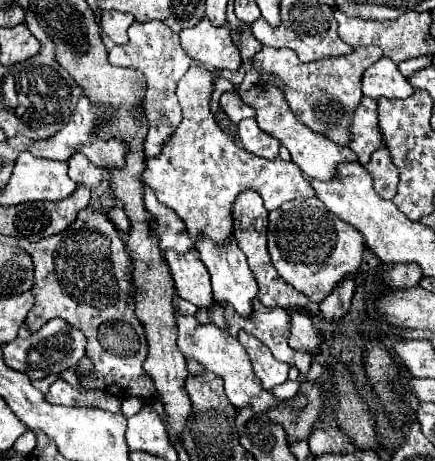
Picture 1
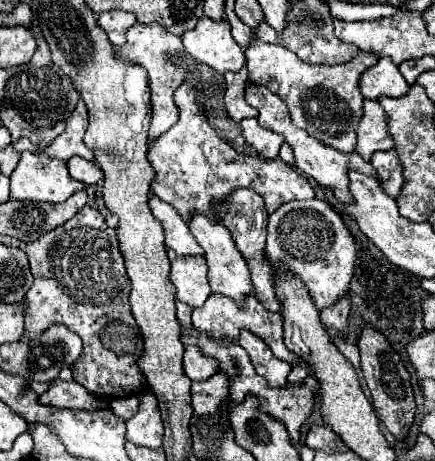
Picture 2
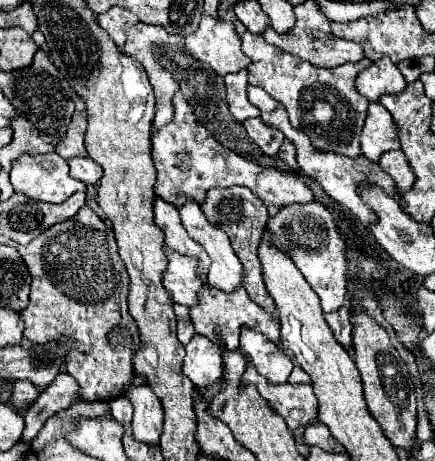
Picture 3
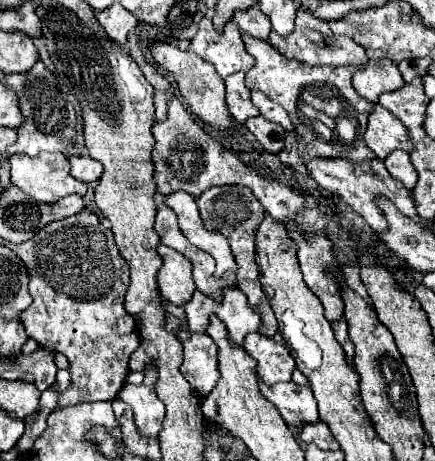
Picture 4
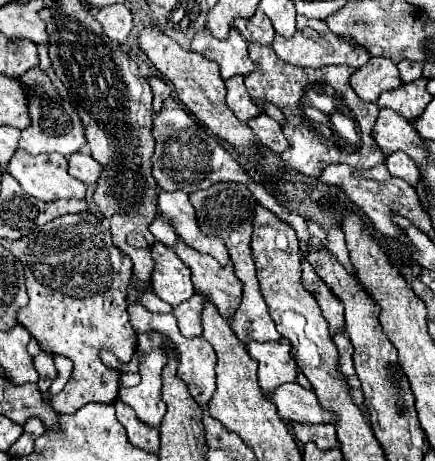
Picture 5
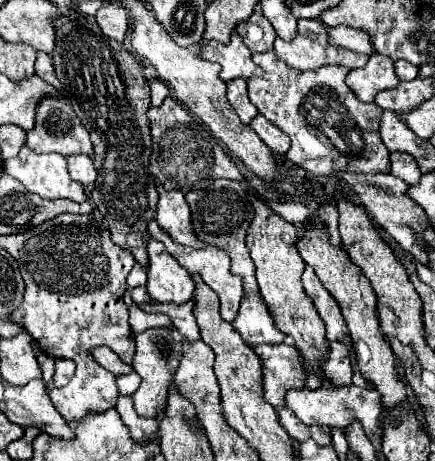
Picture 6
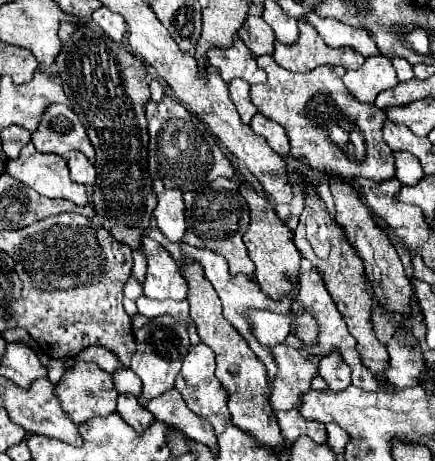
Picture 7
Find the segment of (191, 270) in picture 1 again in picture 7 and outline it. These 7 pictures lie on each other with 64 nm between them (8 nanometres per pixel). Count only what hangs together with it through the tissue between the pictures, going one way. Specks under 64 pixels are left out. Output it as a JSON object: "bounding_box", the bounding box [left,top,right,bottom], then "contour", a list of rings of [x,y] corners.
{"bounding_box":[142,236,188,300],"contour":[[[148,236],[142,238],[142,254],[148,262],[146,278],[142,282],[144,296],[154,300],[186,300],[188,286],[174,258]]]}

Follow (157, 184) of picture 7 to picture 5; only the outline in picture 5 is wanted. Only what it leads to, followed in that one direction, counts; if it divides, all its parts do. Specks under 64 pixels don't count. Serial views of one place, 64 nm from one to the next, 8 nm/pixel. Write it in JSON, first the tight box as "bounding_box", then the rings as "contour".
{"bounding_box":[158,190,230,264],"contour":[[[160,190],[158,196],[158,212],[164,220],[168,220],[174,228],[174,232],[184,238],[184,242],[198,250],[198,252],[206,252],[210,256],[214,256],[220,264],[226,264],[230,260],[228,250],[224,248],[224,242],[220,238],[212,240],[208,236],[204,236],[196,224],[196,214],[194,208],[188,200],[186,192],[164,192]]]}

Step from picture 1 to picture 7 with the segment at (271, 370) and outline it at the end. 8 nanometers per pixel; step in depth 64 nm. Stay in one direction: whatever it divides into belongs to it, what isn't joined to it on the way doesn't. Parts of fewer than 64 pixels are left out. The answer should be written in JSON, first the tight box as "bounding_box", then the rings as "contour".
{"bounding_box":[270,344,318,412],"contour":[[[286,344],[274,346],[272,354],[276,356],[276,366],[278,366],[276,380],[270,380],[272,408],[276,412],[300,408],[300,400],[310,390],[318,366],[308,356],[296,352],[294,348],[288,348]]]}

